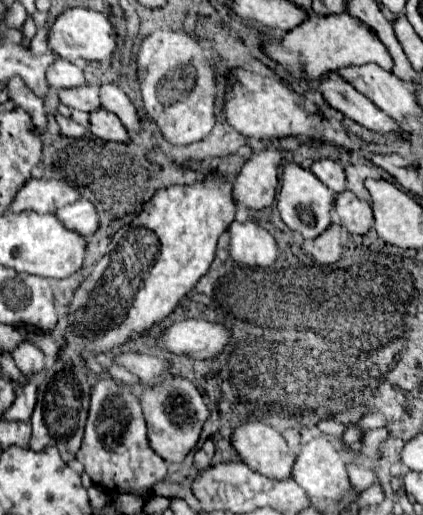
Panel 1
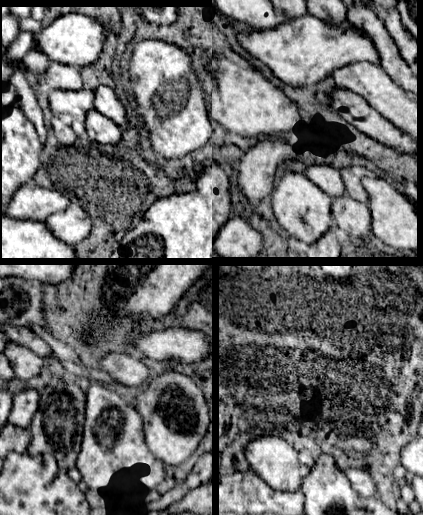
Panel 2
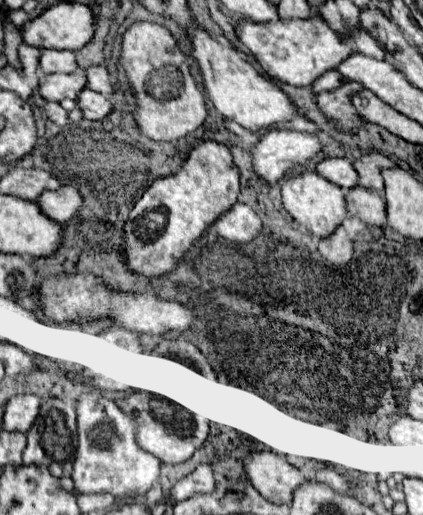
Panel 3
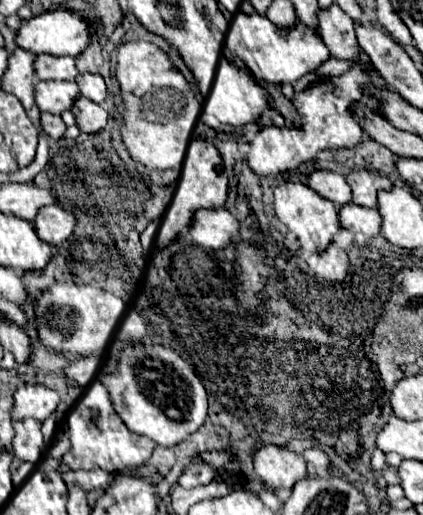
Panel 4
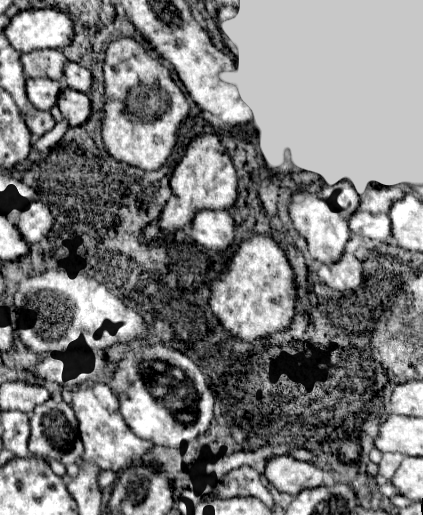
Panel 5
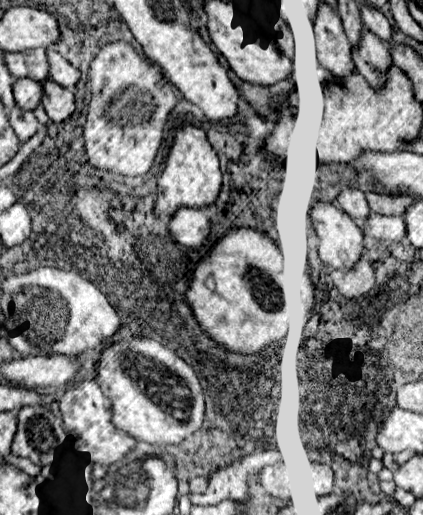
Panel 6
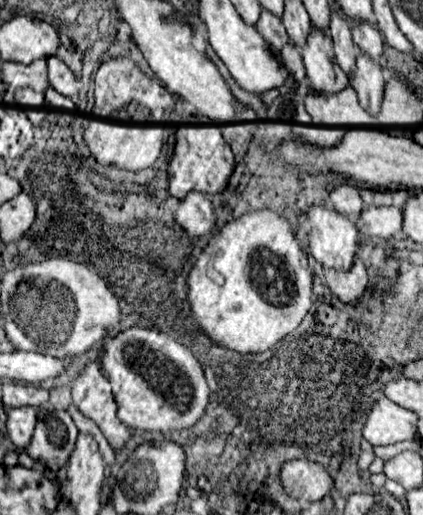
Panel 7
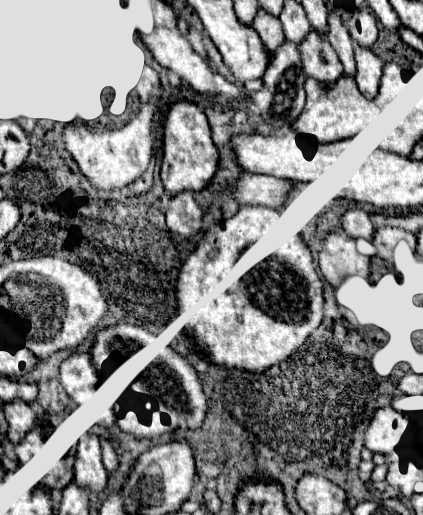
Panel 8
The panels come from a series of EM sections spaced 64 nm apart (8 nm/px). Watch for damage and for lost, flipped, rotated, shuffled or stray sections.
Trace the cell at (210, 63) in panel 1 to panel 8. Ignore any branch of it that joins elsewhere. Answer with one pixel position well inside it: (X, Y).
(110, 137)

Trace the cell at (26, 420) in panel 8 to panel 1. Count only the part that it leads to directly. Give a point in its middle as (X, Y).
(11, 434)

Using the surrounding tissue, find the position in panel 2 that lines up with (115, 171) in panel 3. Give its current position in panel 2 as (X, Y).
(112, 196)

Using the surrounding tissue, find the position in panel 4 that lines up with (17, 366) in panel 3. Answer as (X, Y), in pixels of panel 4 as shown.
(30, 358)

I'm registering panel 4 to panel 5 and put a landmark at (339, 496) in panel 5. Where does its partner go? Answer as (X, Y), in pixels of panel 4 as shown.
(335, 494)

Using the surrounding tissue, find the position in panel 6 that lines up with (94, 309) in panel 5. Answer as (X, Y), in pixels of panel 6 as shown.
(86, 309)

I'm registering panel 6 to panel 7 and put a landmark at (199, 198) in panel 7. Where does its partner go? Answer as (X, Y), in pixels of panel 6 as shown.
(186, 208)

